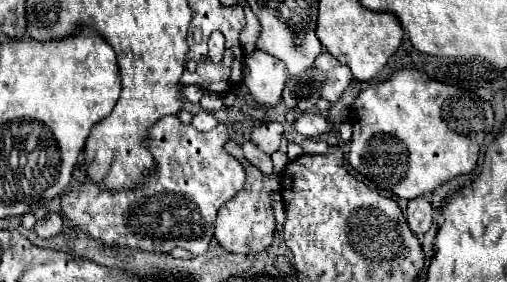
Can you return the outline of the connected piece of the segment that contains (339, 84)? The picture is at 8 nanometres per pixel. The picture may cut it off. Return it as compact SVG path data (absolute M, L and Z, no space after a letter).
M321 52L315 58L315 68L325 74L325 82L323 82L323 88L321 88L321 98L327 100L327 102L337 102L341 98L343 90L353 80L351 70L347 66L343 66L339 60L331 58L329 52Z

